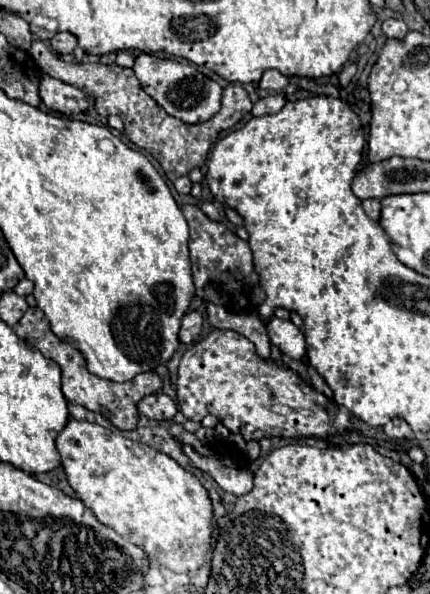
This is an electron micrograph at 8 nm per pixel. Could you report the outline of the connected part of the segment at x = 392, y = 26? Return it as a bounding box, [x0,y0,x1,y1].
[382,18,408,38]

